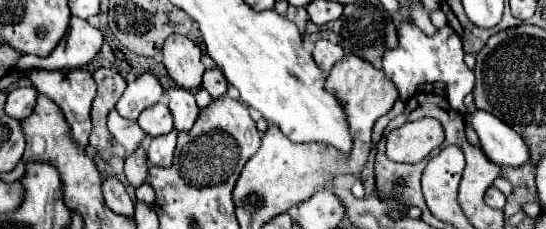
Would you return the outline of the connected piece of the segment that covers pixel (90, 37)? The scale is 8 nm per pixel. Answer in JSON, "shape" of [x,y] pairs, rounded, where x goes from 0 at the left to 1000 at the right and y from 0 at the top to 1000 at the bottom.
{"shape":[[[128,74],[128,109],[114,179],[103,197],[103,214],[88,249],[62,249],[55,240],[51,275],[48,258],[37,258],[33,293],[70,293],[84,310],[103,301],[143,301],[165,275],[187,197],[187,144],[183,127],[168,118],[158,83]]]}

